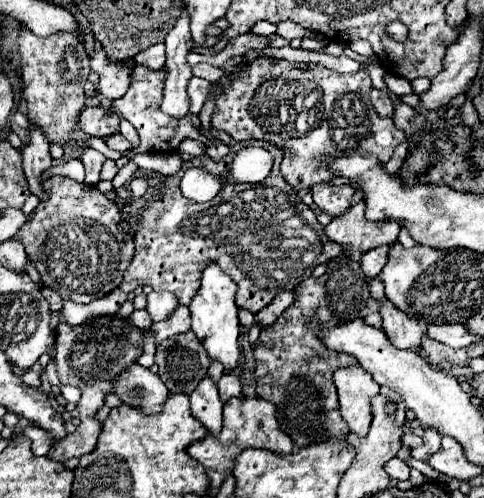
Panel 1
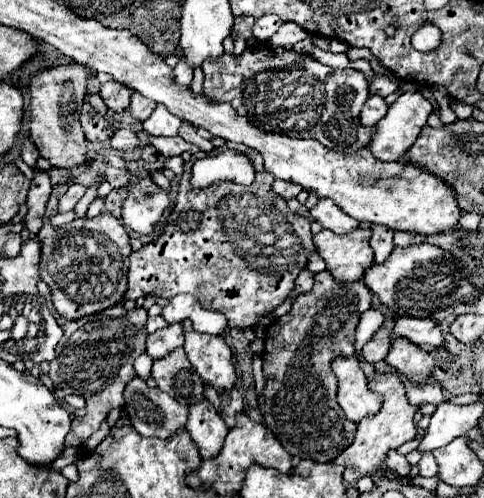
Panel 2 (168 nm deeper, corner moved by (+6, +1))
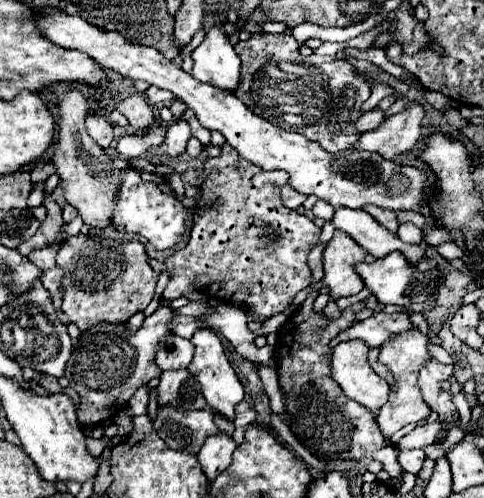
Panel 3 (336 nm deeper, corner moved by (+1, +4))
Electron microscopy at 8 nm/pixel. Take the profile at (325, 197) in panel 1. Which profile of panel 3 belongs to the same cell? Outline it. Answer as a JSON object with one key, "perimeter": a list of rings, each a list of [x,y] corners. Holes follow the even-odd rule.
{"perimeter":[[[338,208],[334,218],[334,226],[348,236],[352,236],[366,252],[376,258],[382,258],[394,250],[400,250],[410,262],[418,262],[424,256],[420,244],[406,244],[398,236],[390,236],[386,228],[382,228],[368,212],[352,210],[352,208]]]}

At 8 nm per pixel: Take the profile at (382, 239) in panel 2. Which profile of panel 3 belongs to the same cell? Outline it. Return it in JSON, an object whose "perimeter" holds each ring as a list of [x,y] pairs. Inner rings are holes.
{"perimeter":[[[370,206],[370,208],[364,208],[374,220],[378,220],[384,228],[388,228],[390,232],[396,232],[398,230],[398,220],[396,220],[396,214],[394,212],[390,212],[388,208],[374,208],[374,206]]]}

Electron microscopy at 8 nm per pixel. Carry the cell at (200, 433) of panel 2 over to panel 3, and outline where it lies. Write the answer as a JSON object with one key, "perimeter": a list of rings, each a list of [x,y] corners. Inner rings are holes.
{"perimeter":[[[224,432],[206,438],[206,442],[198,454],[198,462],[210,482],[216,480],[216,476],[222,470],[228,468],[228,464],[232,462],[234,448],[236,448],[236,442],[230,436],[226,436]]]}

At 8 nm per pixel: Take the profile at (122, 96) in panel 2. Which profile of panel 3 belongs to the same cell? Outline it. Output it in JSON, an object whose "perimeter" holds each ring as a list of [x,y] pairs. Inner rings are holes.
{"perimeter":[[[132,94],[126,100],[122,100],[118,104],[118,112],[122,112],[128,118],[128,122],[140,132],[146,132],[156,122],[154,110],[146,104],[146,100],[140,94]]]}

